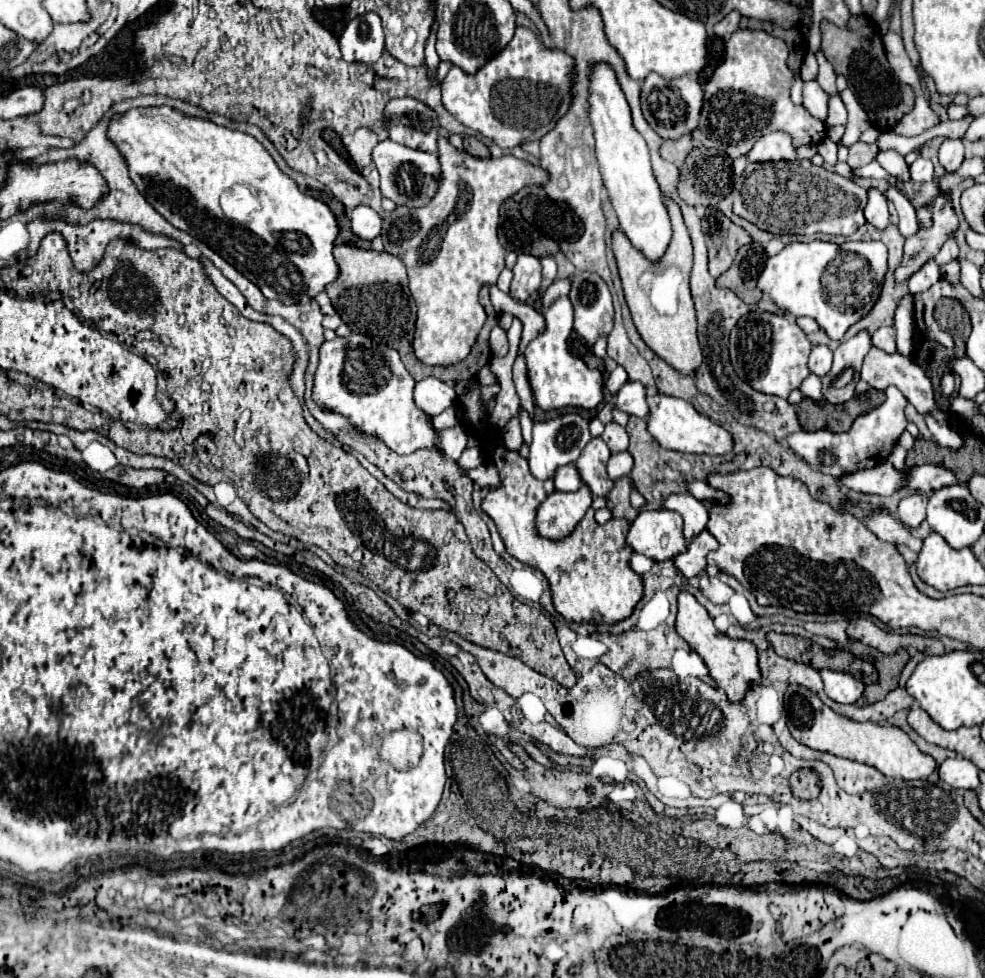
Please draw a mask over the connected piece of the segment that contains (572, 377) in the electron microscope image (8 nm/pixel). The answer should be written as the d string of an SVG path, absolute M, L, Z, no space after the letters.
M558 298L548 312L544 312L546 318L546 332L532 340L524 352L526 362L528 362L528 380L536 398L536 404L542 410L556 410L556 408L566 408L566 406L578 406L578 408L596 408L602 402L602 374L598 370L590 370L584 360L573 355L568 349L568 339L573 330L574 310L570 298Z

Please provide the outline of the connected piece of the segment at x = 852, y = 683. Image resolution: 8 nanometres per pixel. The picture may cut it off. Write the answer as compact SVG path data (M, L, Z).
M820 670L820 676L824 680L824 692L840 704L854 704L862 696L864 682L860 682L848 672Z

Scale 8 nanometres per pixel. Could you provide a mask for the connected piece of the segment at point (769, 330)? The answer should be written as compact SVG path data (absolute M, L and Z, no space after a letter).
M748 312L730 334L730 360L738 376L742 376L754 390L788 398L810 374L806 362L812 344L804 330L790 314Z

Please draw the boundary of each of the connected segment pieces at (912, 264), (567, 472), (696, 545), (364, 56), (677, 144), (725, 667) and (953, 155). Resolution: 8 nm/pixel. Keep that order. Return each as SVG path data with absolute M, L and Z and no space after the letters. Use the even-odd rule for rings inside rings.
M938 192L924 208L932 210L932 226L920 226L916 234L908 236L904 242L904 256L900 266L894 270L894 280L898 284L908 282L908 278L924 266L924 262L936 258L944 242L958 230L958 214L952 206L948 192Z
M568 464L568 466L560 466L554 474L554 486L556 490L566 490L566 492L572 492L572 490L578 490L582 486L582 480L574 468L574 464Z
M704 530L698 538L694 538L688 544L688 550L684 550L684 554L678 554L674 558L674 564L686 578L692 578L706 568L706 554L716 548L718 548L716 538L712 538L712 534Z
M374 12L350 20L340 36L340 50L346 62L374 64L384 52L384 28Z
M688 136L684 138L676 138L676 140L664 140L662 146L660 146L660 156L668 162L674 162L674 164L682 164L686 154L694 148L692 140Z
M682 590L678 594L678 614L676 614L676 632L690 644L692 650L698 652L698 656L704 660L704 664L710 670L710 676L714 678L714 682L718 684L718 688L722 688L728 698L732 702L742 700L744 692L758 682L760 678L760 670L758 670L758 654L756 654L756 646L748 640L732 640L730 636L722 634L720 630L716 630L710 614L706 612L706 608L686 590Z
M946 138L940 144L938 158L940 158L940 164L946 168L946 172L954 172L964 160L964 144L962 144L962 140L960 138Z

